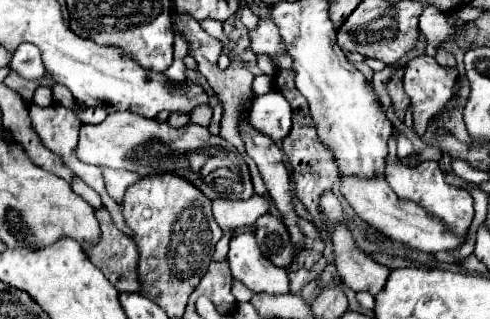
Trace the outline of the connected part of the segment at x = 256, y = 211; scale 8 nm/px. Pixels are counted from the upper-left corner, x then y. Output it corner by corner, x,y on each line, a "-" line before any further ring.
251,196
249,200
215,200
213,216
221,226
223,237
215,246
213,259
226,259
233,228
243,224
255,224
255,220
267,212
271,212
271,204
263,196

